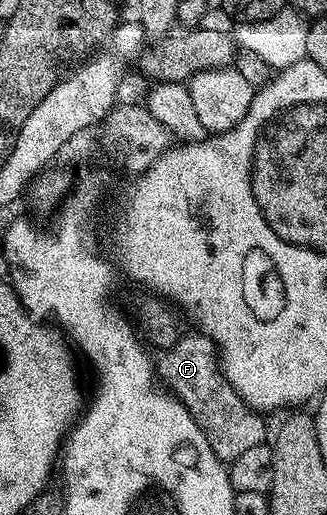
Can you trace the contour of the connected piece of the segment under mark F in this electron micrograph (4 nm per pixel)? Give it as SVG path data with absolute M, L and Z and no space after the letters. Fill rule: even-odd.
M184 333L177 345L166 348L157 359L157 379L160 384L189 409L193 421L205 434L213 453L226 464L231 464L241 453L252 445L268 442L267 423L262 414L254 411L233 389L233 385L223 376L219 366L219 356L215 342L202 333Z

